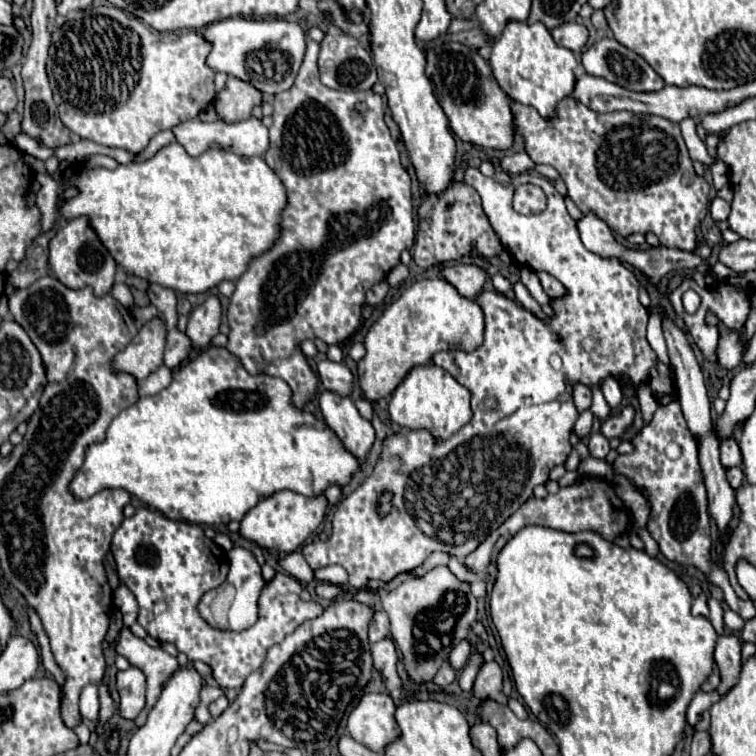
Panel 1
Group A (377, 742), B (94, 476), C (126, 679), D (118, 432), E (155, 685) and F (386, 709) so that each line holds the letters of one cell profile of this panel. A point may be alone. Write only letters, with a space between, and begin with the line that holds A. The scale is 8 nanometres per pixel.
A F
B D
C
E

